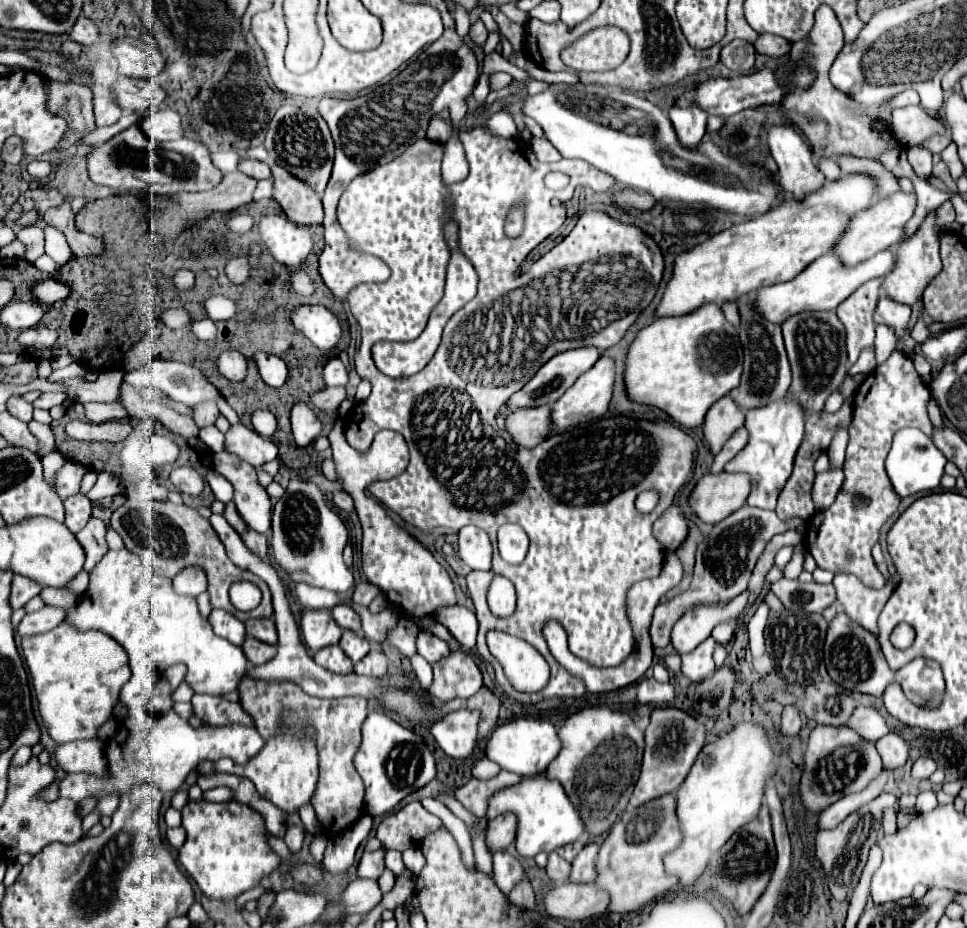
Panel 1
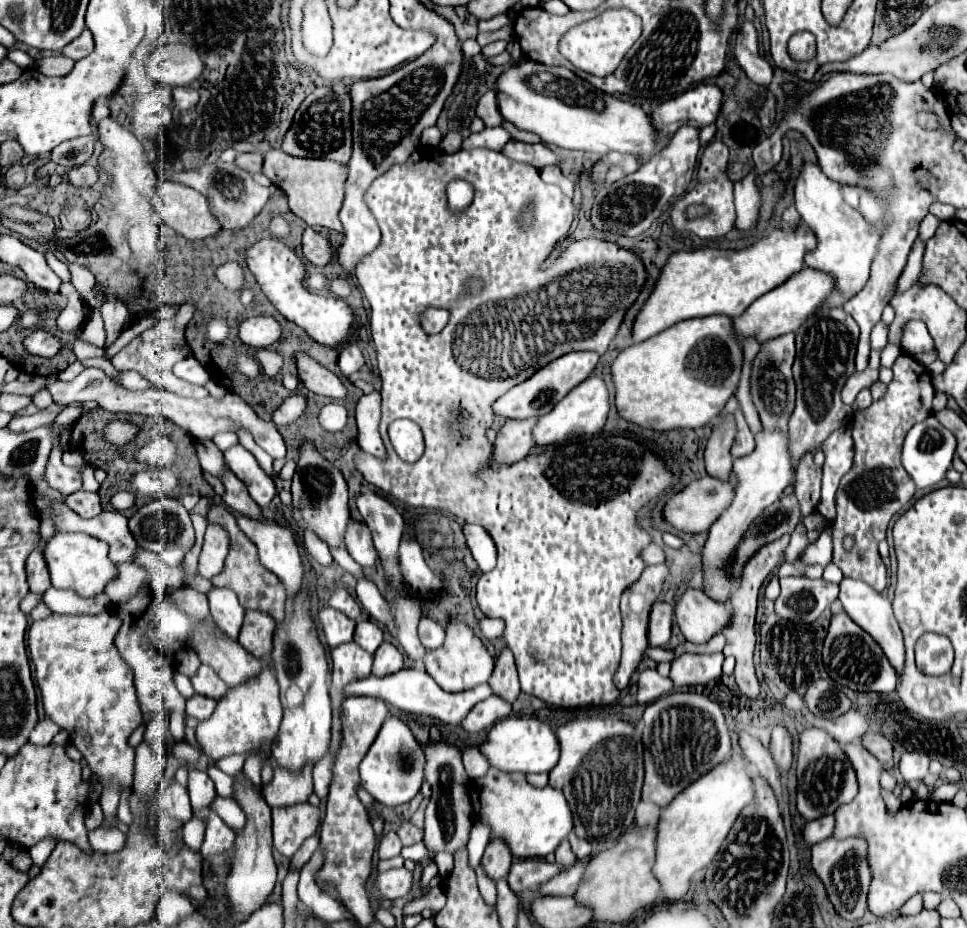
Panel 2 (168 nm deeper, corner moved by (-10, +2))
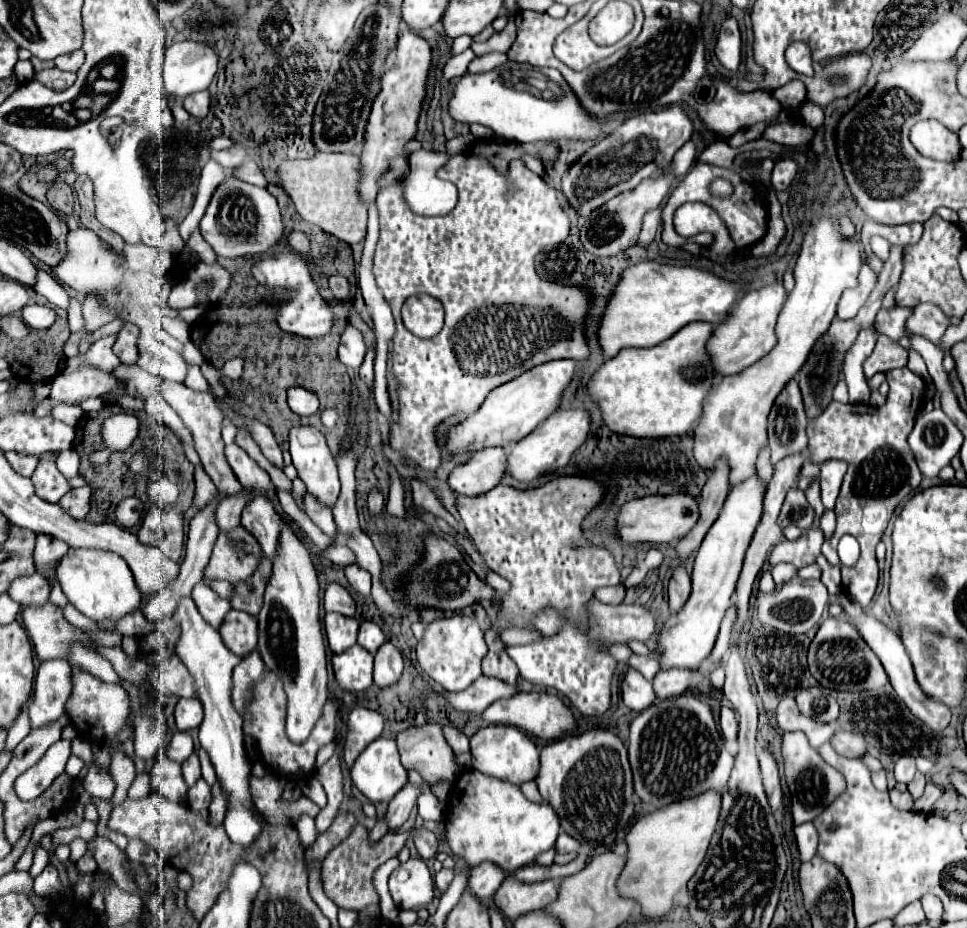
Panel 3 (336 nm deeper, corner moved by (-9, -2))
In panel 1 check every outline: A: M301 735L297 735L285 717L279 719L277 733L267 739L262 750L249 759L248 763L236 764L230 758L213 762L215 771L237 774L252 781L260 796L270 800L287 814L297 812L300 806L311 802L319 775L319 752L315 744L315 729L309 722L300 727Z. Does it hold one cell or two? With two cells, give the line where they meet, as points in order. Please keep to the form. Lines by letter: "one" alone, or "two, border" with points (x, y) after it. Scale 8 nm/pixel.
A: one

